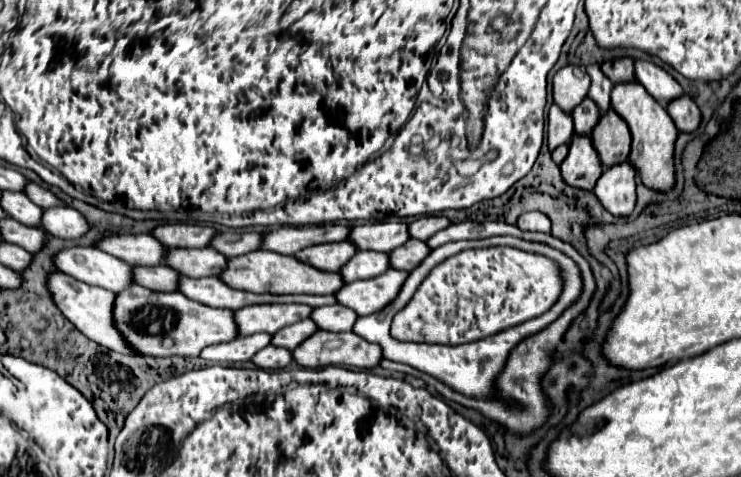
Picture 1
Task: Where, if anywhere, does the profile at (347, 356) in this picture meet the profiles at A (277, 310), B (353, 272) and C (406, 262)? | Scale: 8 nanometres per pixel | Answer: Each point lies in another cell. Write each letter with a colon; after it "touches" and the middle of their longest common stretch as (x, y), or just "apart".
A: apart
B: apart
C: apart

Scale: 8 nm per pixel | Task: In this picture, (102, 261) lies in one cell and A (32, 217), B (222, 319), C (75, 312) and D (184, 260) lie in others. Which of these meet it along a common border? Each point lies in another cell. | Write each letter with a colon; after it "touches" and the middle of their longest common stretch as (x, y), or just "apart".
A: apart
B: touches (126, 289)
C: touches (86, 282)
D: apart

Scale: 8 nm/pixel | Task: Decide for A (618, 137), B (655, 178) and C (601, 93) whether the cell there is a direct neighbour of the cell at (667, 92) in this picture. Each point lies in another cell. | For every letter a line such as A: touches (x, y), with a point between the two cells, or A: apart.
A: apart
B: touches (650, 94)
C: apart

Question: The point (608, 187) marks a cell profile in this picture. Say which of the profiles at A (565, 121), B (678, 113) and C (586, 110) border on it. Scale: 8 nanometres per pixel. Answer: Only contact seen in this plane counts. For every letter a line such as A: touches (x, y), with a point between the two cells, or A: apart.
A: apart
B: apart
C: apart

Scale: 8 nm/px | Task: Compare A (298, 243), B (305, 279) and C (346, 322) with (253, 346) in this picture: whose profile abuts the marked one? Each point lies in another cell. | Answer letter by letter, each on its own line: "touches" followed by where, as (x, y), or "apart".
A: apart
B: apart
C: apart

